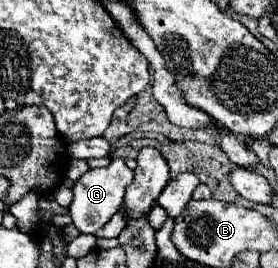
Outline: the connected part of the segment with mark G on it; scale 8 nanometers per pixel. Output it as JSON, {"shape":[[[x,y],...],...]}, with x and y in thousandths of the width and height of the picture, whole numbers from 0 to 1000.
{"shape":[[[435,590],[399,597],[399,612],[385,627],[320,634],[313,649],[299,649],[263,694],[270,731],[248,769],[248,799],[263,813],[270,851],[299,873],[342,873],[378,828],[392,828],[399,806],[435,784],[450,694],[464,694],[471,672],[478,672],[478,642],[450,619],[450,604]]]}

